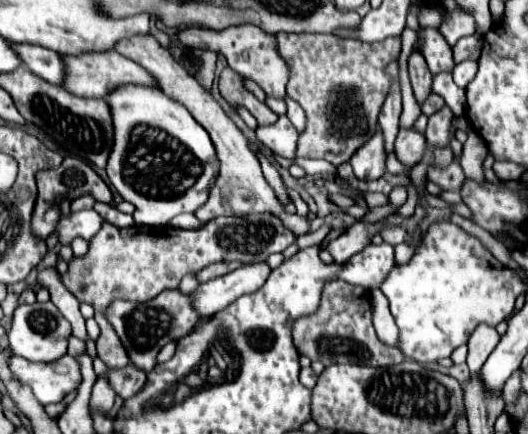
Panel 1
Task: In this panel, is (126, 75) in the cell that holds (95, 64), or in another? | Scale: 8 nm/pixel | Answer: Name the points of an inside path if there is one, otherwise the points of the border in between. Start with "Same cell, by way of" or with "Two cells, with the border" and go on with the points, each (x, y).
Same cell, by way of (111, 70)

